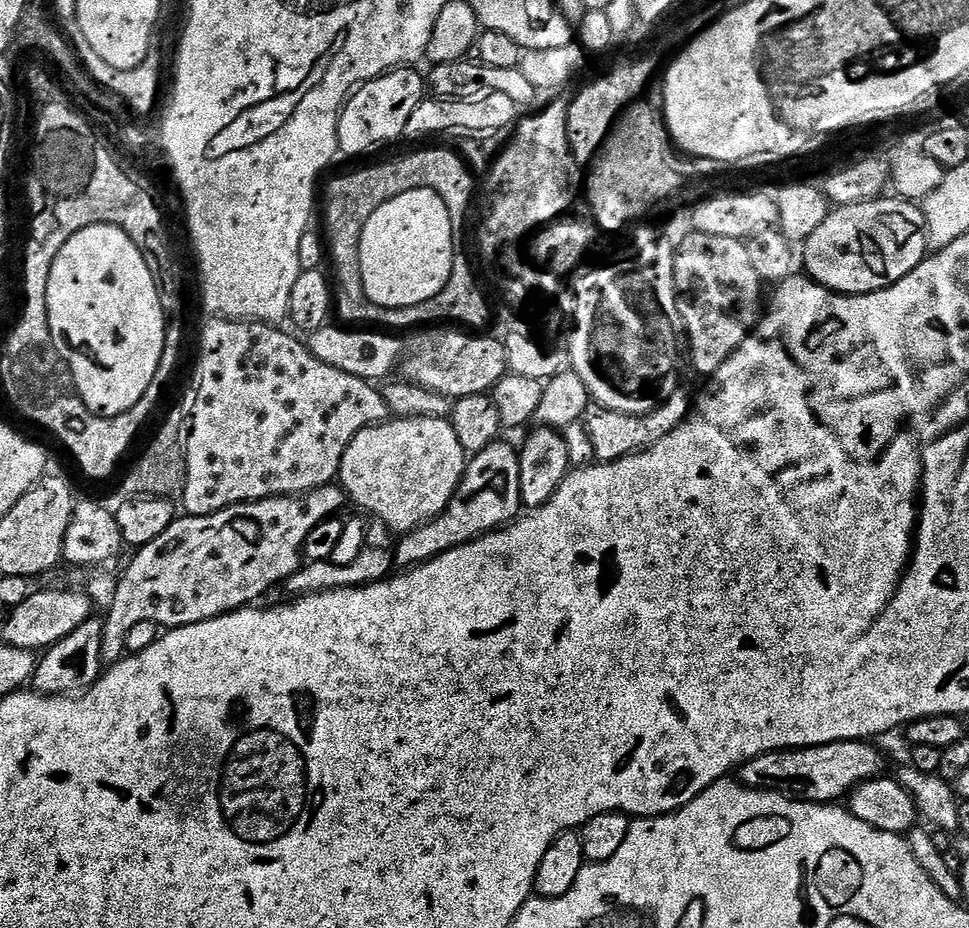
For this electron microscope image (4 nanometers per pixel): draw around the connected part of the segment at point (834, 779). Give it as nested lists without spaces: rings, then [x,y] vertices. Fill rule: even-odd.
[[[843,740],[817,748],[763,752],[738,769],[738,779],[759,792],[782,792],[797,800],[807,800],[809,804],[836,804],[843,801],[853,788],[885,775],[884,756],[872,746],[862,740]]]

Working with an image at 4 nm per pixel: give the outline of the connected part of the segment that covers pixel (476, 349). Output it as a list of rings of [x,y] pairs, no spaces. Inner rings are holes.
[[[448,330],[442,335],[434,334],[424,341],[416,352],[403,361],[400,372],[409,383],[437,392],[448,400],[469,397],[470,394],[486,394],[495,387],[497,381],[507,373],[504,361],[504,345],[476,334],[474,338],[462,333],[462,330]]]

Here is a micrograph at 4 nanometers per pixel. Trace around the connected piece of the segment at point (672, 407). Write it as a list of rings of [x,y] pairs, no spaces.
[[[684,386],[676,388],[674,394],[670,394],[670,398],[666,398],[658,407],[650,410],[650,414],[641,416],[618,414],[616,410],[606,410],[602,406],[589,403],[582,423],[586,434],[589,435],[590,446],[594,448],[596,460],[601,464],[609,464],[654,446],[654,442],[662,442],[662,438],[666,438],[670,430],[674,430],[682,421],[688,419],[688,414],[694,407],[694,396],[692,400],[686,388]]]

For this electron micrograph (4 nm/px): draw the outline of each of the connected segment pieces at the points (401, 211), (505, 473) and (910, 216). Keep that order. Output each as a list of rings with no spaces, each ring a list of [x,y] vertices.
[[[410,190],[406,194],[388,197],[386,203],[378,206],[378,210],[374,210],[368,221],[362,226],[360,240],[356,243],[354,249],[354,264],[355,267],[356,264],[360,267],[360,284],[364,287],[363,299],[377,308],[409,308],[410,306],[418,306],[422,302],[437,296],[446,286],[446,282],[452,273],[452,258],[454,255],[452,228],[454,228],[454,221],[450,218],[450,210],[446,210],[446,202],[442,202],[442,198],[438,198],[438,194],[434,194],[434,190]]]
[[[503,442],[491,444],[481,452],[475,453],[467,461],[464,476],[460,479],[448,505],[435,520],[418,526],[412,532],[405,532],[399,537],[396,548],[391,549],[395,567],[400,570],[415,568],[433,560],[446,550],[454,550],[466,542],[494,532],[517,519],[522,505],[518,499],[519,463],[514,462],[514,448]]]
[[[891,195],[829,211],[826,222],[802,245],[807,275],[815,283],[846,296],[861,296],[889,288],[924,261],[930,252],[924,209]]]

